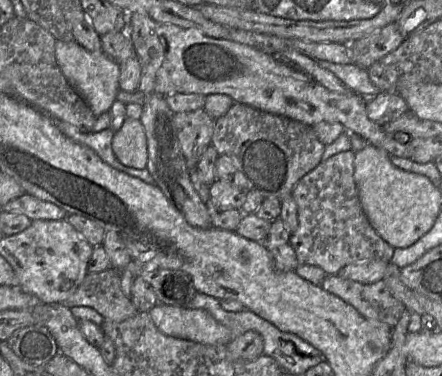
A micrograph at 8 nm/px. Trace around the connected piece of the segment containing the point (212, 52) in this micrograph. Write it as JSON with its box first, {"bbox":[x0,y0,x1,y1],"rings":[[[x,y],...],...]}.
{"bbox":[154,23,421,158],"rings":[[[158,23],[156,29],[157,35],[166,40],[167,49],[162,66],[157,72],[154,90],[165,97],[177,93],[203,96],[225,94],[236,103],[310,127],[320,122],[339,123],[368,144],[400,158],[411,157],[421,144],[420,138],[411,137],[404,143],[399,142],[384,126],[371,121],[366,113],[368,99],[371,97],[363,97],[352,91],[345,94],[330,91],[277,56],[231,40],[207,36],[196,28]]]}

